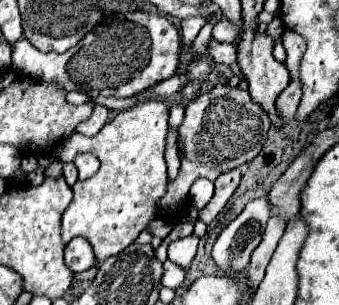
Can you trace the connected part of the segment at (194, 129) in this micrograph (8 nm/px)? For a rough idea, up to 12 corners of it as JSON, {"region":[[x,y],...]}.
{"region":[[218,82],[186,106],[180,172],[156,216],[174,218],[198,178],[252,162],[270,118]]}

